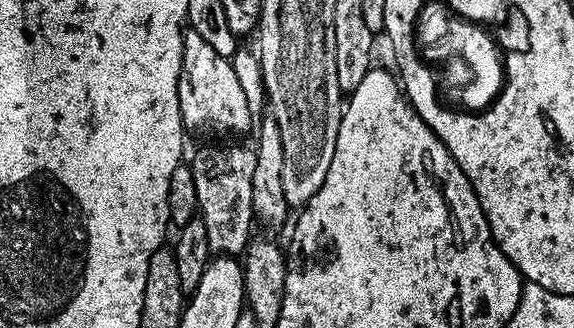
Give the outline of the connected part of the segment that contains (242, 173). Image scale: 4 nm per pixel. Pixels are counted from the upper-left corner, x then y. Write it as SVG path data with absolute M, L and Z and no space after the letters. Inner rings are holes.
M202 147L194 155L192 170L196 181L198 215L208 232L208 245L218 257L238 257L251 242L250 223L255 222L252 209L252 169L256 169L254 147Z

